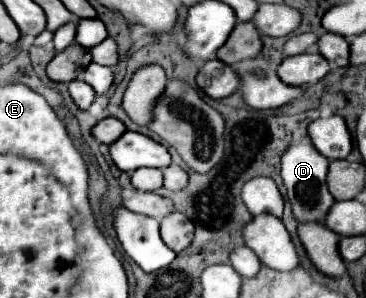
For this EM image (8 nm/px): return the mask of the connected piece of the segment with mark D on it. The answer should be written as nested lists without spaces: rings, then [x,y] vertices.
[[[311,140],[293,142],[291,148],[287,148],[283,152],[283,156],[281,156],[281,178],[283,178],[283,184],[287,188],[287,198],[293,204],[293,214],[299,222],[325,220],[331,204],[335,202],[335,198],[329,194],[327,184],[325,184],[327,166],[329,166],[329,160],[313,148]]]

